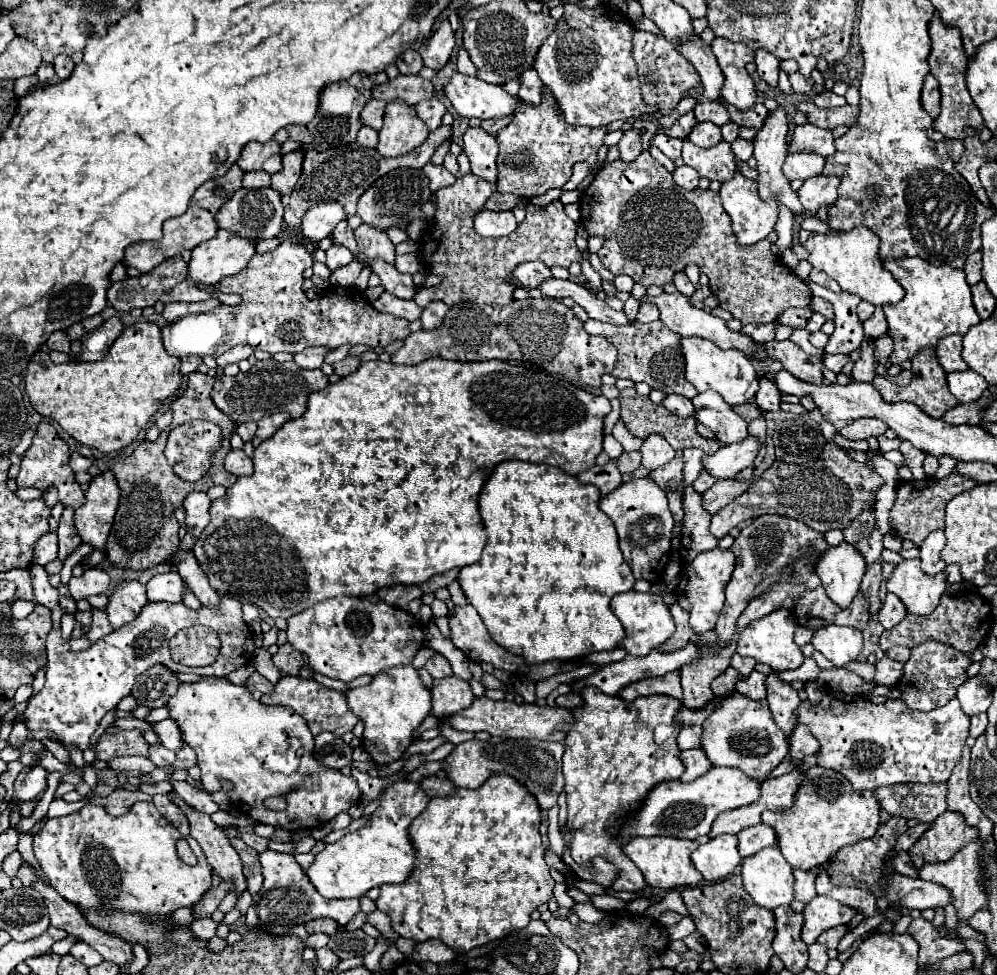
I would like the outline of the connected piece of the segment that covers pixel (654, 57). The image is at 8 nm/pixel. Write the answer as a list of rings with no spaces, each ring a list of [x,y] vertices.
[[[636,30],[632,44],[634,44],[632,52],[638,64],[644,102],[656,108],[660,114],[664,116],[670,114],[686,94],[692,94],[700,88],[700,76],[696,68],[682,54],[678,54],[668,40],[654,36],[650,32],[644,32],[644,30]]]

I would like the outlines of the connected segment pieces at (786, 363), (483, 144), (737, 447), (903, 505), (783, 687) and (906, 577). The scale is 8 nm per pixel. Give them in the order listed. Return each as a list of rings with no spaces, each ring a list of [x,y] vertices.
[[[772,340],[762,344],[764,352],[772,360],[780,360],[782,368],[804,382],[822,384],[822,356],[810,356],[792,340]]]
[[[468,128],[464,132],[464,152],[472,164],[472,174],[496,182],[496,156],[498,144],[496,138],[482,128]]]
[[[748,436],[738,444],[728,444],[710,456],[702,456],[702,468],[710,472],[716,480],[736,478],[738,472],[754,464],[758,448],[758,438]]]
[[[950,474],[942,480],[936,478],[926,478],[922,482],[914,480],[914,482],[904,482],[898,484],[896,488],[896,502],[894,508],[890,512],[890,528],[902,538],[902,540],[912,540],[916,546],[920,546],[924,542],[924,538],[934,532],[944,528],[944,508],[946,504],[960,492],[974,488],[976,482],[960,476],[960,474]]]
[[[770,672],[766,676],[766,690],[768,690],[768,704],[774,714],[774,722],[780,730],[790,736],[792,728],[796,726],[796,708],[800,704],[798,692],[784,680],[778,678],[776,672]]]
[[[902,560],[894,566],[890,580],[886,580],[888,592],[894,592],[910,614],[928,616],[940,602],[940,596],[946,592],[946,572],[934,576],[922,572],[920,560]]]

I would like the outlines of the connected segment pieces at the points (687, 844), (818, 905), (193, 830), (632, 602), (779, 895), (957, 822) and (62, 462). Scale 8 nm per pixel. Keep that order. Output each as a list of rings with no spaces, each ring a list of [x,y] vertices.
[[[632,838],[624,846],[624,854],[640,868],[644,874],[644,880],[652,888],[662,888],[662,890],[672,890],[680,886],[696,886],[702,882],[702,874],[694,868],[690,854],[698,848],[696,842],[692,840],[678,840],[678,838]]]
[[[816,896],[814,900],[810,900],[810,906],[806,906],[802,914],[804,914],[802,940],[806,944],[814,944],[824,930],[840,924],[848,924],[854,918],[856,910],[828,896]]]
[[[168,792],[166,796],[186,814],[190,822],[190,836],[202,846],[212,870],[218,872],[224,882],[234,882],[234,894],[240,894],[242,890],[246,890],[242,860],[232,848],[224,828],[216,826],[208,814],[190,808],[182,798],[174,796],[174,792]]]
[[[630,590],[626,594],[616,594],[612,598],[610,606],[626,630],[626,638],[620,642],[620,648],[624,648],[628,654],[646,656],[646,654],[650,654],[650,650],[658,648],[674,634],[674,620],[670,616],[668,606],[664,604],[664,600],[660,596],[656,596],[652,592],[642,594],[642,592]]]
[[[764,848],[742,862],[742,878],[746,892],[762,908],[774,910],[792,902],[794,876],[792,866],[782,856],[780,848]]]
[[[944,812],[910,848],[912,864],[916,868],[922,868],[924,864],[952,860],[958,850],[976,838],[978,830],[968,826],[960,812]]]
[[[42,422],[34,434],[32,446],[26,450],[22,464],[20,464],[20,474],[16,476],[18,486],[30,486],[30,488],[40,488],[46,490],[48,486],[56,486],[60,494],[60,502],[64,506],[78,508],[84,504],[84,492],[80,484],[74,480],[74,472],[68,468],[68,458],[70,458],[70,448],[64,440],[58,438],[56,430],[52,424]]]

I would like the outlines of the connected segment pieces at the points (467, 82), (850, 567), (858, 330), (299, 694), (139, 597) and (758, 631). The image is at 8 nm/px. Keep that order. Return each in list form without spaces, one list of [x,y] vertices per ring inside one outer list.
[[[458,70],[454,72],[454,76],[448,80],[448,84],[444,86],[444,96],[452,102],[452,108],[466,118],[480,118],[480,120],[488,120],[488,118],[504,118],[510,112],[516,110],[516,106],[520,104],[518,96],[510,96],[502,86],[494,86],[494,84],[486,84],[484,80],[476,78],[476,76],[466,76],[460,74]]]
[[[848,542],[830,546],[822,554],[822,560],[816,564],[816,574],[822,580],[828,598],[842,608],[848,608],[858,594],[864,570],[866,562],[862,560],[860,552]]]
[[[808,282],[810,290],[814,296],[822,296],[826,300],[832,302],[834,306],[834,322],[836,322],[836,330],[830,336],[830,342],[826,344],[824,352],[826,354],[850,354],[852,350],[858,350],[862,340],[864,340],[864,332],[862,332],[862,322],[856,316],[856,306],[862,302],[860,296],[850,294],[850,292],[830,292],[814,282]]]
[[[284,676],[272,694],[262,696],[262,704],[270,706],[290,706],[294,712],[298,712],[310,726],[310,732],[318,736],[320,732],[332,732],[334,736],[342,736],[344,732],[350,732],[356,724],[356,716],[350,712],[346,704],[344,692],[324,688],[316,684],[316,680],[310,678],[300,678],[300,676]]]
[[[138,580],[122,582],[108,598],[106,612],[108,612],[110,624],[114,628],[128,624],[130,620],[134,620],[138,616],[138,612],[144,608],[146,602],[148,600],[146,600],[144,584],[140,584]]]
[[[774,610],[768,616],[764,616],[762,620],[754,620],[754,624],[748,624],[736,642],[736,652],[740,656],[750,656],[756,662],[764,662],[768,664],[772,670],[796,670],[802,662],[802,650],[794,644],[794,614],[790,610]]]

